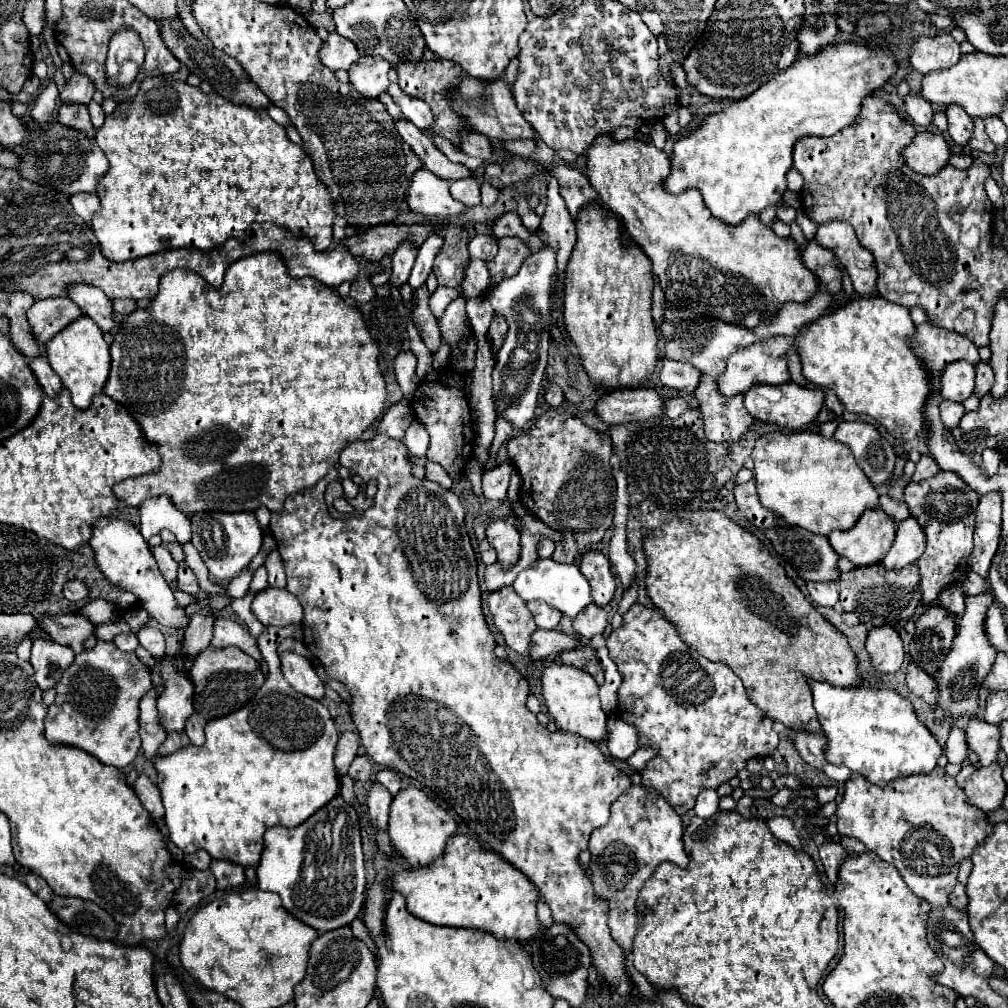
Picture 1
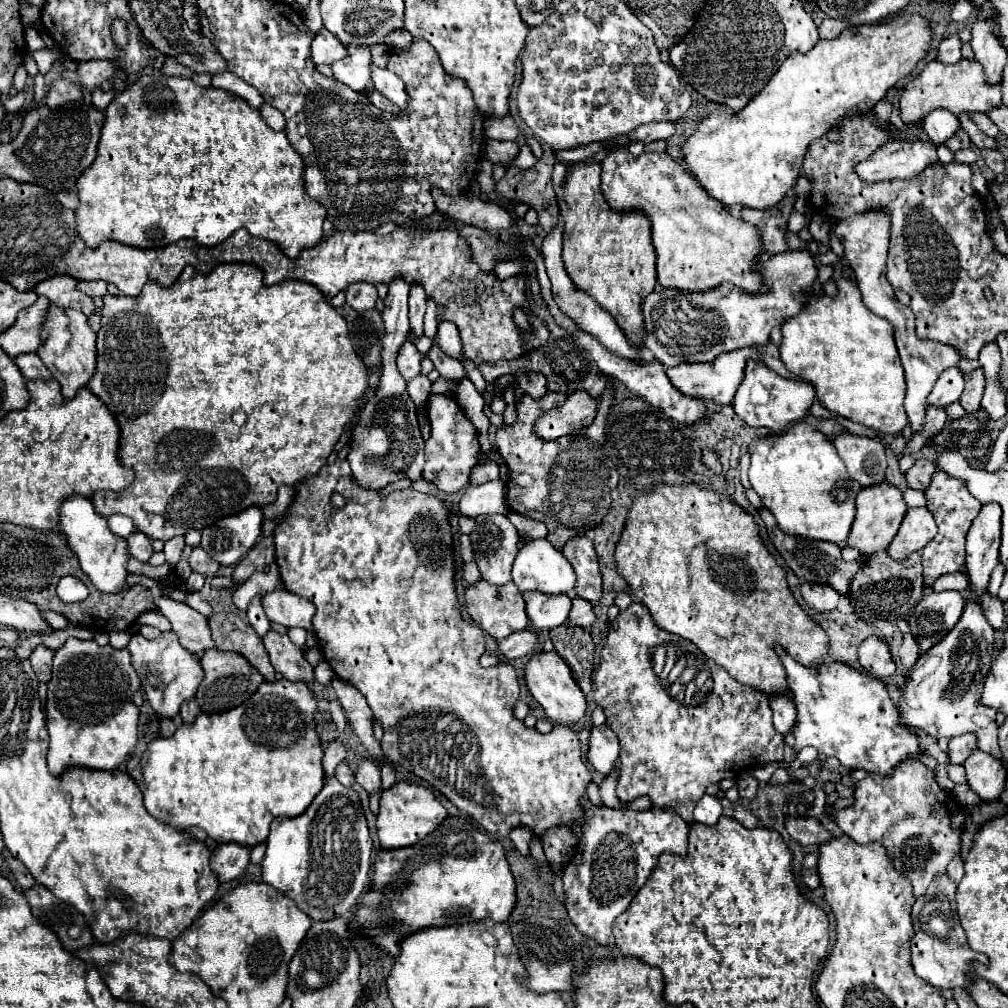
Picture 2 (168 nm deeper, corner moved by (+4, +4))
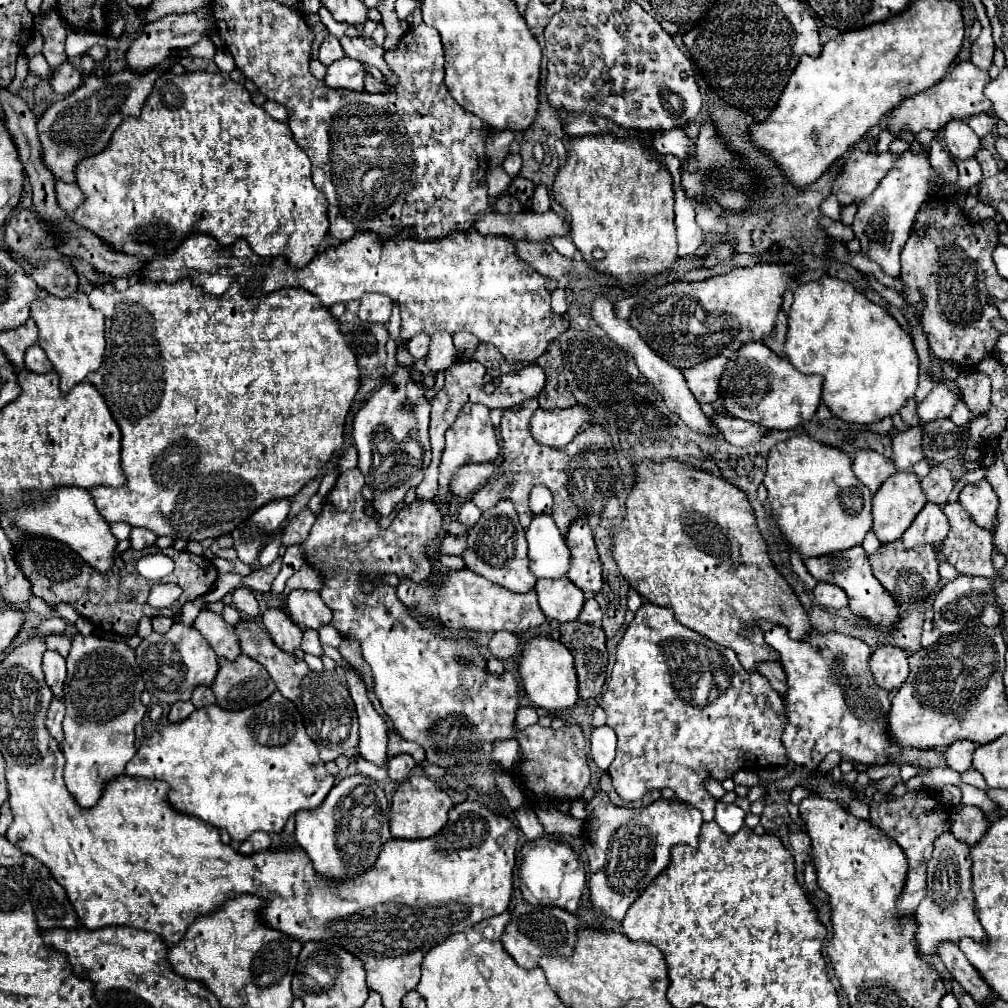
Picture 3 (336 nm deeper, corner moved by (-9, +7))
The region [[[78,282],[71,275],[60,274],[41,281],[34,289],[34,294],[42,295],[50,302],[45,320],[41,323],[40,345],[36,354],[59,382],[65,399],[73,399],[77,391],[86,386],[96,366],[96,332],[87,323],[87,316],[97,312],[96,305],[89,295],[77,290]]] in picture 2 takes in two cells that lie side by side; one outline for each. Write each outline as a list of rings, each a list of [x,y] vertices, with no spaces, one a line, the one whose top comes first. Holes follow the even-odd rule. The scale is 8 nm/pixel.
[[[54,275],[35,286],[34,294],[49,299],[50,304],[64,309],[82,311],[85,316],[97,312],[93,299],[77,290],[79,280],[71,275]]]
[[[50,304],[45,320],[41,323],[40,345],[36,354],[49,369],[53,378],[59,382],[61,395],[64,395],[65,399],[73,399],[77,391],[86,386],[95,372],[96,332],[87,322],[87,316],[82,311]]]

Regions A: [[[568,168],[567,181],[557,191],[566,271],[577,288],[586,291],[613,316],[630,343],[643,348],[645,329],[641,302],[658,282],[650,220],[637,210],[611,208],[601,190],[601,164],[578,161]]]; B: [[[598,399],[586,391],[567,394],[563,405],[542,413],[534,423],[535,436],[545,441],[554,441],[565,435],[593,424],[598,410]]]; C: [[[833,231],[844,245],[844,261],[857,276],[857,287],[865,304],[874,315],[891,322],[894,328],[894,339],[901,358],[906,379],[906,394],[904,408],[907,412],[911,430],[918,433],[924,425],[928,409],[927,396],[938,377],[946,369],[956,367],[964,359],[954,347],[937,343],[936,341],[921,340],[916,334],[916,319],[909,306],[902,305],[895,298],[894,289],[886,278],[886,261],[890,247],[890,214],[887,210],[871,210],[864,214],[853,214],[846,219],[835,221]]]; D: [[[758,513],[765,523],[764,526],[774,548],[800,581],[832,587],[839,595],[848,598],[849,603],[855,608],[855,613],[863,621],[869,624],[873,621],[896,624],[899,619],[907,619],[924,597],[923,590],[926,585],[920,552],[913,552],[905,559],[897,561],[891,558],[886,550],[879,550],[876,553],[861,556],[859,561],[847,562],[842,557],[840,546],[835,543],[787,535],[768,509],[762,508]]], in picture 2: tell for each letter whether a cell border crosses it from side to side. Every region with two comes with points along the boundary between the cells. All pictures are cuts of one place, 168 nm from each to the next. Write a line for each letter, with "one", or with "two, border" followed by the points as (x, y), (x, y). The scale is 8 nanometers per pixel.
A: one
B: one
C: one
D: two, border (859, 561), (858, 569), (849, 583), (848, 597)

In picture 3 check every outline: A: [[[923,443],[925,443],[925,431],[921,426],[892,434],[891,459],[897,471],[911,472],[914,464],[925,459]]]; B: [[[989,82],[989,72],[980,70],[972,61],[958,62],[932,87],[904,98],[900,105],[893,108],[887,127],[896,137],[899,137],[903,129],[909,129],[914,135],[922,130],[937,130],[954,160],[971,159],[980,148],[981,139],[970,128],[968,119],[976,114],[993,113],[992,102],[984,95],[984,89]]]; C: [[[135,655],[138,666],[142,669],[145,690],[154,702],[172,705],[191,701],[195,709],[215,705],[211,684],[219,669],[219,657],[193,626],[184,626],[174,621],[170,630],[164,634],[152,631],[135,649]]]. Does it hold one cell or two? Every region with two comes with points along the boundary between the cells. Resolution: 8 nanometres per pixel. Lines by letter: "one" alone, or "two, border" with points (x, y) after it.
A: one
B: two, border (967, 120), (965, 118), (950, 119), (940, 131)
C: two, border (210, 687), (208, 685), (198, 685), (191, 694), (191, 700)

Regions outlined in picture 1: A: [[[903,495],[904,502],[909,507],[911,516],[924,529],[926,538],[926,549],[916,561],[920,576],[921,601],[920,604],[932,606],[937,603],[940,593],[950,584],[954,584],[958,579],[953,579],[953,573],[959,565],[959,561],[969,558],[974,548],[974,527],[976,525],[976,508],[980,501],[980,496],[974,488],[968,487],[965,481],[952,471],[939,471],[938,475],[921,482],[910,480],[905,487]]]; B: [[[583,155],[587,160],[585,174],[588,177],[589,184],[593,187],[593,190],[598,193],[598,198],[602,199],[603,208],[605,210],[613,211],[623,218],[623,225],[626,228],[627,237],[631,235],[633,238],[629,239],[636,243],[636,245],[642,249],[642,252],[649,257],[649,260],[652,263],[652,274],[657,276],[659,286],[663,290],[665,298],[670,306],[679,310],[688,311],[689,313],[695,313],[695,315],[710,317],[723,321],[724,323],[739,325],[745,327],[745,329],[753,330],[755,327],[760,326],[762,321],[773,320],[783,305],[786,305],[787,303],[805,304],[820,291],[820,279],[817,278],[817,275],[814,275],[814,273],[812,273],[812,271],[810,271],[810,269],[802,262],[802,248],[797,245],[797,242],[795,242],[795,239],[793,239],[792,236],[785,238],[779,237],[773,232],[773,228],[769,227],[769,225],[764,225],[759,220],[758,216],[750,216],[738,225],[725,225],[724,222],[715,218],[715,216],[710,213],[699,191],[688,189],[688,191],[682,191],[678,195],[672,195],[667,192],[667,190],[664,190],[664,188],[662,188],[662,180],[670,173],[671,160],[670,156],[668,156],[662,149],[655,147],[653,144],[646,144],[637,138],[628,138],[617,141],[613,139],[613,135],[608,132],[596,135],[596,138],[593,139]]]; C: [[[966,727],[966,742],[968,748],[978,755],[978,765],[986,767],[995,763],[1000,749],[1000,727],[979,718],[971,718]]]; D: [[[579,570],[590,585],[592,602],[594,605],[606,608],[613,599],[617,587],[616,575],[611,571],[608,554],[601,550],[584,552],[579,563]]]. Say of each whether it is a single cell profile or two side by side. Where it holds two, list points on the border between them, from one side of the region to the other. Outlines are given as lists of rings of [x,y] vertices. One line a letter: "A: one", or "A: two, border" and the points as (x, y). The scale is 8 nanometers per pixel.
A: one
B: one
C: one
D: one

